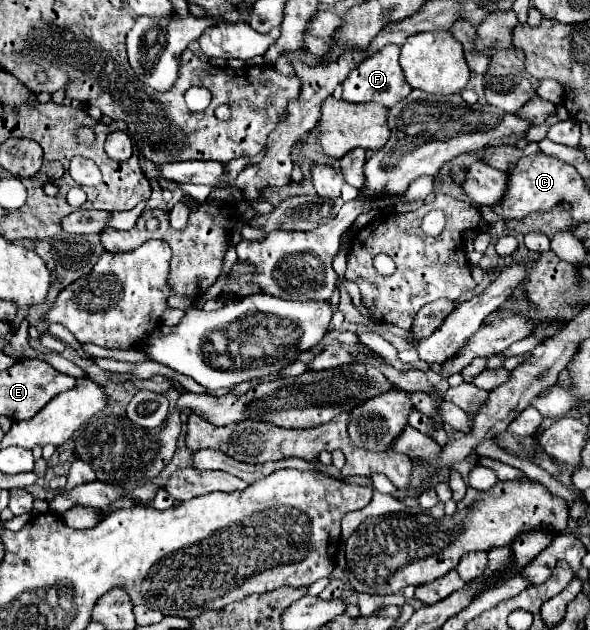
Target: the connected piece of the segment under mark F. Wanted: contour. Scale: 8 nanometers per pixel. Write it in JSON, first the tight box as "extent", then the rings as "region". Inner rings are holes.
{"extent":[343,45,411,107],"region":[[[387,45],[383,47],[377,55],[365,59],[357,69],[349,73],[349,77],[343,81],[343,99],[351,103],[367,103],[375,101],[385,107],[397,105],[401,99],[409,95],[411,87],[405,83],[403,71],[399,67],[399,47],[397,45]]]}

